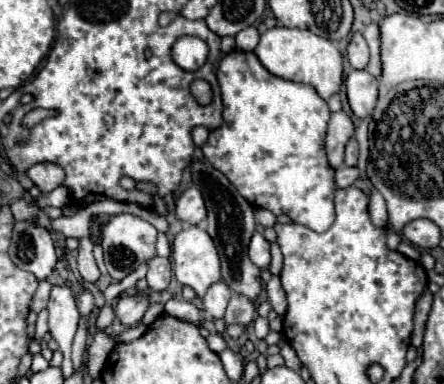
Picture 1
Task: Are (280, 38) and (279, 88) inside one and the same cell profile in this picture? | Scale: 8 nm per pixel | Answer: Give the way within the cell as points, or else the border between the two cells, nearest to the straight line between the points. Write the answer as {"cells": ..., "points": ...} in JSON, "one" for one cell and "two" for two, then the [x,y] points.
{"cells":"two","points":[[254,52],[263,64],[263,67],[269,73],[275,75],[275,77],[311,86],[326,100]]}

